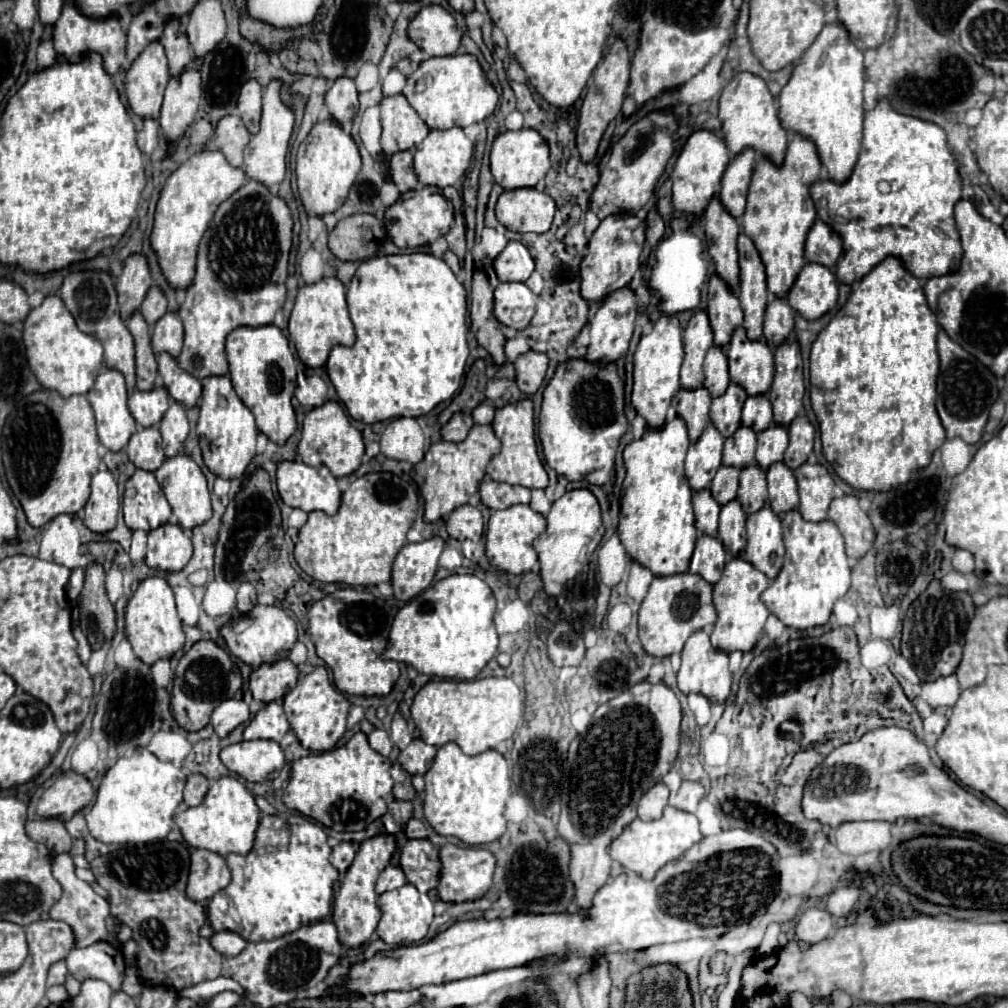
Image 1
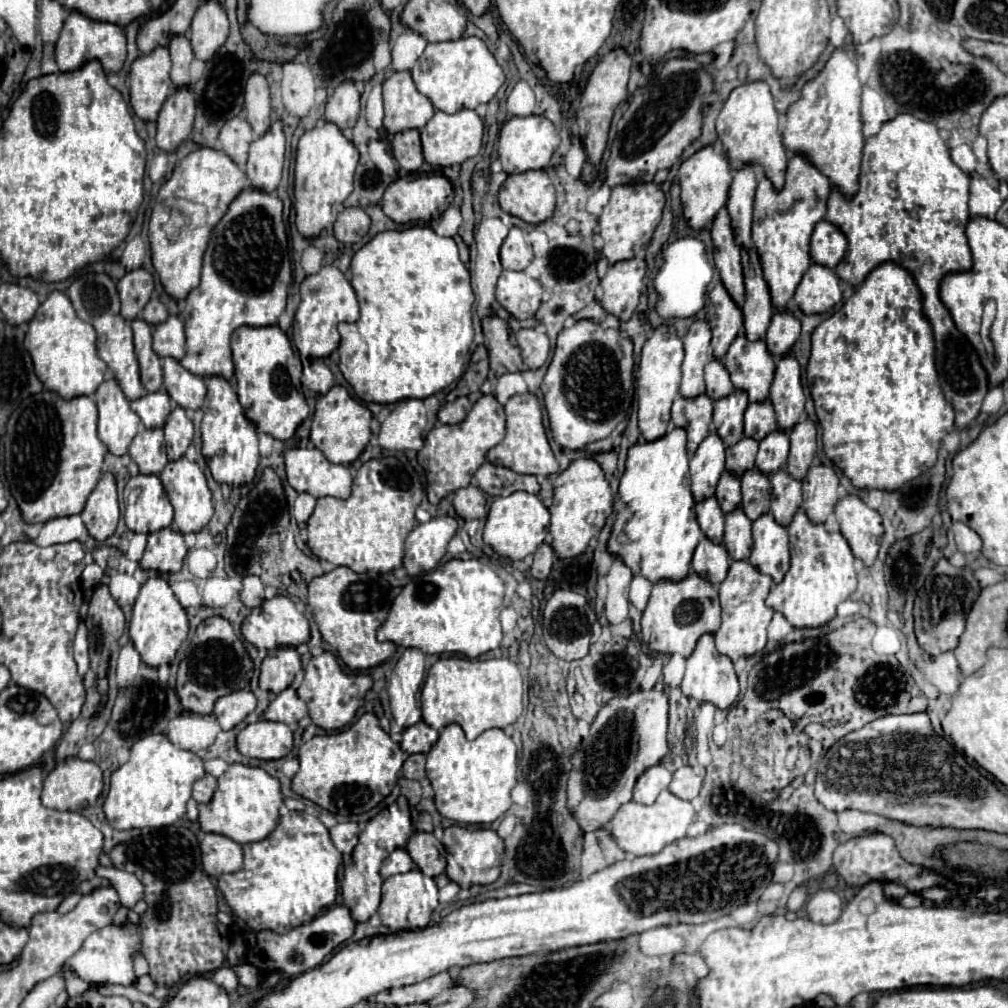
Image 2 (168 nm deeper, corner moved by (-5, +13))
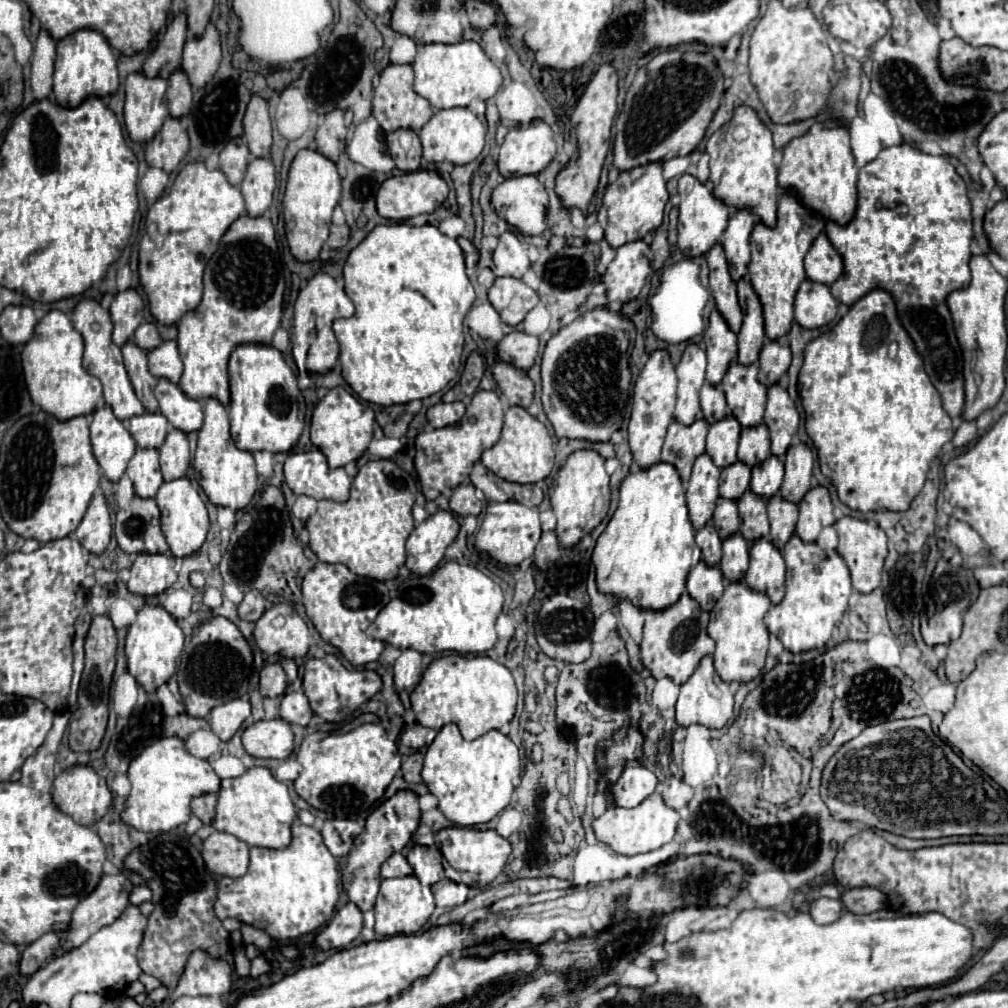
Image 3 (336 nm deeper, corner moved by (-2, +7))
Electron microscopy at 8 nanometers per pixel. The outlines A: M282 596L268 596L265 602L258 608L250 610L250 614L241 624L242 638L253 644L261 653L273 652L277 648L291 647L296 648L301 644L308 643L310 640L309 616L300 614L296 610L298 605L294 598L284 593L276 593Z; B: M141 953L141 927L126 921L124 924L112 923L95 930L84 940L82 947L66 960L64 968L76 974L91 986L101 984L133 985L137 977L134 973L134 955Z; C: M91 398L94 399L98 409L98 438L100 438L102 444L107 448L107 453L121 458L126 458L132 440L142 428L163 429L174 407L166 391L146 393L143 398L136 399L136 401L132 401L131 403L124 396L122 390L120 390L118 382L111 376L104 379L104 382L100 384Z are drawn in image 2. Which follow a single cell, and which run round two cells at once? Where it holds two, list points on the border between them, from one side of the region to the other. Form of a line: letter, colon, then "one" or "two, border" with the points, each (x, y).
A: one
B: one
C: two, border (131, 403), (130, 408), (139, 419), (142, 427)

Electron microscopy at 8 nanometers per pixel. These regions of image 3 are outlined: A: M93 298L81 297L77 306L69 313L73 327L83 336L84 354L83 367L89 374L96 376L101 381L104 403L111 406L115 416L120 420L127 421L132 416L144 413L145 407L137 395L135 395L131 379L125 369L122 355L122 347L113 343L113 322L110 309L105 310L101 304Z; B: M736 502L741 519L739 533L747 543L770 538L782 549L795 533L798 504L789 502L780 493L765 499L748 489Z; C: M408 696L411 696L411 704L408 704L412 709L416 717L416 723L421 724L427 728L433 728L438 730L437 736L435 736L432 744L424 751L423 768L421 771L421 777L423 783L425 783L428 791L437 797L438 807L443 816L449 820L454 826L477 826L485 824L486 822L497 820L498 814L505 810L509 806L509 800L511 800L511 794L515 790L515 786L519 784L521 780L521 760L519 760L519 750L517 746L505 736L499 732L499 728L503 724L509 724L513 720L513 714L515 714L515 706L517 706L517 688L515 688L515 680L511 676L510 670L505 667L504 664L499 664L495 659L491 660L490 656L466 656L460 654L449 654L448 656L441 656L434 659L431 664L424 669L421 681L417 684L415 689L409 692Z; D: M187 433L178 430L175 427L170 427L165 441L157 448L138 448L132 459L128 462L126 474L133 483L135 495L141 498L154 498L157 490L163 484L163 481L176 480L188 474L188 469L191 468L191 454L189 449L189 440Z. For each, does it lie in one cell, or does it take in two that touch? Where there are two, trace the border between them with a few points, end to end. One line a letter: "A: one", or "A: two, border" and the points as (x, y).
A: one
B: two, border (766, 499), (767, 518), (770, 537)
C: two, border (498, 730), (490, 729), (471, 740), (465, 739), (453, 723), (445, 724), (438, 731)
D: two, border (158, 449), (159, 469), (164, 480)

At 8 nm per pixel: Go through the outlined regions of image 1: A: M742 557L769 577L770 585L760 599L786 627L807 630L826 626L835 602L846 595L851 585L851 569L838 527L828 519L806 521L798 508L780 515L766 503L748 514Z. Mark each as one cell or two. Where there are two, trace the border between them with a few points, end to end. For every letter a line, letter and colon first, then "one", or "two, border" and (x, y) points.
A: two, border (781, 515), (782, 544), (785, 554), (782, 557), (782, 563), (777, 574), (770, 580)

